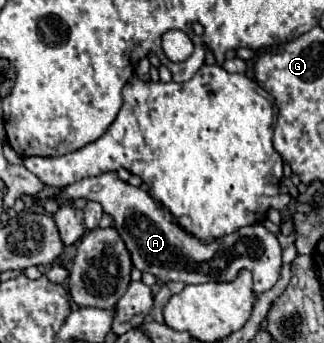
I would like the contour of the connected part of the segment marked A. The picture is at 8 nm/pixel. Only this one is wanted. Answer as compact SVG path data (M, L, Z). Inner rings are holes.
M107 172L93 178L83 178L61 190L61 200L95 200L103 206L103 212L113 218L113 228L119 232L127 250L131 252L133 266L141 272L151 272L161 280L181 280L185 284L205 284L205 282L231 282L241 270L253 274L253 294L271 290L281 276L281 246L275 234L271 234L263 224L245 226L229 236L217 238L211 244L201 244L195 236L183 232L173 224L171 216L159 208L153 198L127 182L121 182L115 172Z

